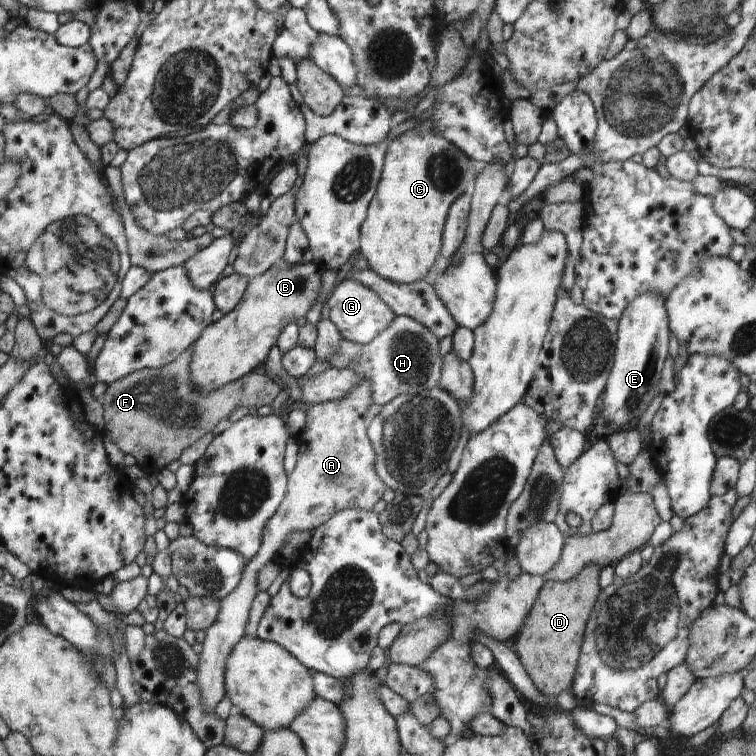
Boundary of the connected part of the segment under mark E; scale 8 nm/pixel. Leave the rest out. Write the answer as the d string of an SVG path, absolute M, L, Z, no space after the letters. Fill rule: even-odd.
M642 293L627 306L623 317L618 320L618 344L615 345L615 368L602 402L602 414L610 427L625 428L632 420L640 418L650 402L660 392L660 372L668 356L670 329L664 308L664 296Z

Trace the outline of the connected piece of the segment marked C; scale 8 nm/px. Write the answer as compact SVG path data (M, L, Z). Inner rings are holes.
M408 130L388 144L388 166L384 166L384 182L380 184L380 194L376 202L371 202L367 210L367 220L363 222L363 236L360 237L360 252L368 266L382 278L398 284L410 284L433 274L432 266L438 260L443 248L443 228L450 205L460 195L469 193L478 177L472 168L471 159L454 143L448 142L440 134Z

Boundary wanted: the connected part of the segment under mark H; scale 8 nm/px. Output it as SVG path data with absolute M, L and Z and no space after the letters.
M396 315L382 334L368 344L342 338L336 352L328 358L330 367L352 369L372 384L372 402L384 406L400 394L416 395L438 386L442 380L442 343L423 323L409 316Z

